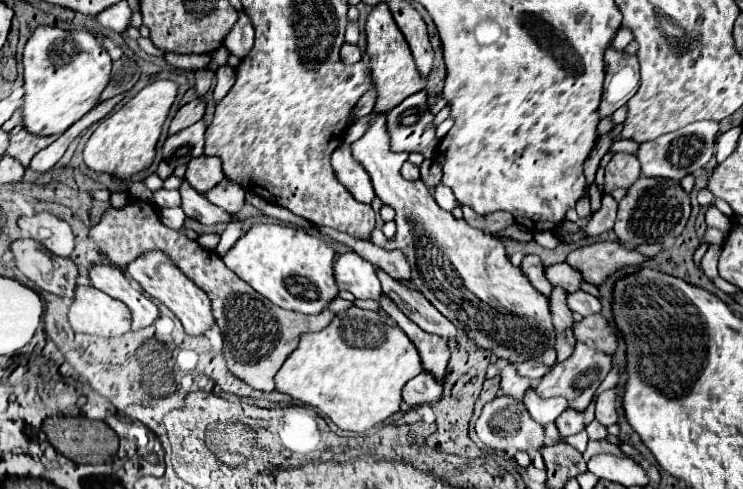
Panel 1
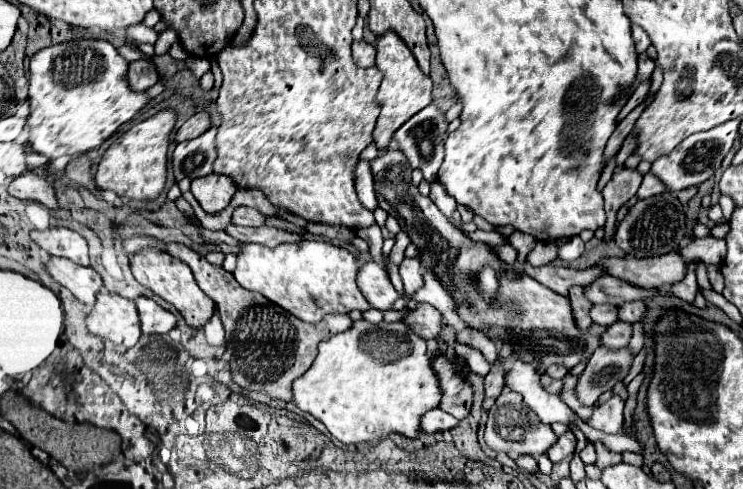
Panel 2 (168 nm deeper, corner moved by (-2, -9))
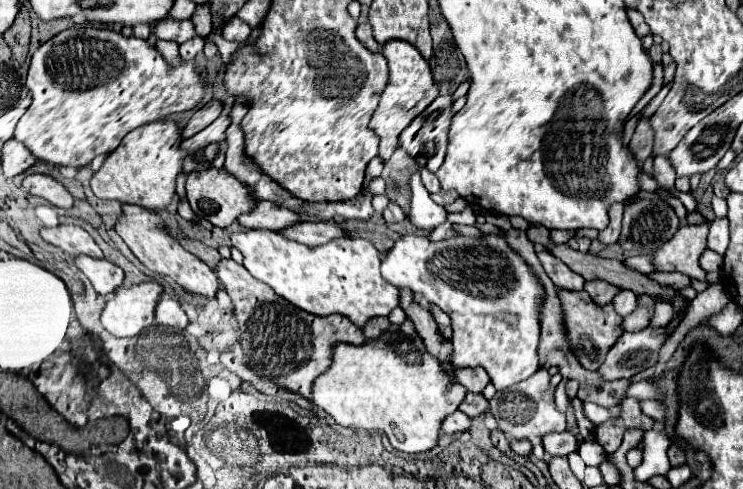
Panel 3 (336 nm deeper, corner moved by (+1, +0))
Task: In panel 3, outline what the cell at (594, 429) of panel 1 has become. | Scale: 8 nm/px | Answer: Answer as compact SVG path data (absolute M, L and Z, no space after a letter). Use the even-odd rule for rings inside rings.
M591 280L591 282L585 282L585 290L587 290L589 296L593 298L593 302L597 302L599 306L611 304L611 300L615 298L615 294L621 292L619 288L615 288L613 284L609 284L609 282L605 282L605 280Z

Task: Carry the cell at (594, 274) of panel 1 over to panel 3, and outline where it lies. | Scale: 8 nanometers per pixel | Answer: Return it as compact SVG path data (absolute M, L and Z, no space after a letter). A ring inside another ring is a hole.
M709 220L697 226L681 226L677 234L655 252L655 266L665 272L683 272L695 280L703 280L705 270L699 258L707 250L709 226Z

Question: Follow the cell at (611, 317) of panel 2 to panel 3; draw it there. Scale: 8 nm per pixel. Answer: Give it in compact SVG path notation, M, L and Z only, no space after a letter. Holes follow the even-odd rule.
M621 290L615 296L613 306L615 306L615 310L617 310L619 316L627 316L627 314L631 314L637 308L637 296L631 290Z

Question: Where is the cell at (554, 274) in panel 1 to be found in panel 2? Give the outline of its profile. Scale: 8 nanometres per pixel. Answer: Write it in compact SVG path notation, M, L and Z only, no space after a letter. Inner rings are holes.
M602 275L594 279L592 285L584 287L584 295L590 303L610 303L610 305L622 305L626 301L636 301L636 299L648 299L656 291L654 289L640 289L634 287L626 281L620 281L610 275Z

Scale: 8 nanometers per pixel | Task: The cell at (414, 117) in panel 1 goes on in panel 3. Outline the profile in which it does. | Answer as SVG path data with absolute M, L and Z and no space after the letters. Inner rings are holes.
M439 96L423 114L419 114L399 136L401 146L419 168L437 172L445 158L447 132L453 118L453 96Z

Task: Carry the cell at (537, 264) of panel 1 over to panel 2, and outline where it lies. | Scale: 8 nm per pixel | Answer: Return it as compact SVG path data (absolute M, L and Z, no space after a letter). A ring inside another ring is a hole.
M524 265L524 273L530 275L532 279L536 279L538 283L546 285L548 289L552 289L558 295L568 295L568 289L572 285L590 285L596 277L602 275L600 269L584 269L584 271L576 271L576 269L566 269L566 267L558 267L558 265L542 265L542 267L532 267L532 265Z

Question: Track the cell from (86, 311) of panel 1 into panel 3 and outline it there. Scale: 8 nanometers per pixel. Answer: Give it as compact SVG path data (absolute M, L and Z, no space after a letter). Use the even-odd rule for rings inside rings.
M159 282L117 288L101 314L103 328L119 338L139 336L145 328L153 326L155 304L161 300L161 294L163 286Z

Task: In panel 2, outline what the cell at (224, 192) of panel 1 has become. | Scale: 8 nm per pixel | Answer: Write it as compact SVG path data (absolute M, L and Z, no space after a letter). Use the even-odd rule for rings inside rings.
M236 207L232 213L232 223L244 227L260 227L264 225L264 215L252 207Z

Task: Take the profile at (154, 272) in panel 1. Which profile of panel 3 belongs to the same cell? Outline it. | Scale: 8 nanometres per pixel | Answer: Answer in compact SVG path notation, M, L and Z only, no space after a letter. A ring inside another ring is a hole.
M123 206L123 212L115 224L115 232L125 240L125 244L131 248L131 252L151 270L151 272L157 272L157 274L177 274L175 276L175 282L181 284L187 292L193 292L193 294L201 294L201 296L207 296L207 298L213 298L219 290L219 280L215 276L215 272L205 264L201 262L197 256L193 256L191 252L187 252L165 228L163 220L149 212L149 210L143 210L139 206Z

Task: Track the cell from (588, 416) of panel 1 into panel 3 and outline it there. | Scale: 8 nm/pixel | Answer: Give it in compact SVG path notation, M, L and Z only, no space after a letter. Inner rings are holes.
M569 430L561 434L543 436L543 448L547 456L569 456L571 452L577 450L577 446L579 446L579 438Z

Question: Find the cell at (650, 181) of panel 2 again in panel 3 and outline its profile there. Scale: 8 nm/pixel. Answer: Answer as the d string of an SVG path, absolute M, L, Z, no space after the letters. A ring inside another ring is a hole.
M657 156L655 158L655 180L659 184L663 184L665 188L673 188L675 178L677 178L677 174L675 174L671 160L667 156Z

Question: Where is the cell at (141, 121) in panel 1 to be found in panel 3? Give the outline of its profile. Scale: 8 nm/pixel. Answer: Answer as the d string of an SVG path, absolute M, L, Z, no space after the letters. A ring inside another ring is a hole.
M161 120L161 122L153 122L153 124L147 124L147 126L141 126L141 128L135 128L131 130L119 144L119 148L115 152L111 152L103 166L99 168L99 172L91 178L91 188L93 188L93 194L101 200L117 200L121 204L137 204L141 208L147 208L147 210L165 210L173 196L175 196L175 180L177 176L183 172L183 150L179 150L179 144L181 144L181 130L175 122L169 122L169 120Z

